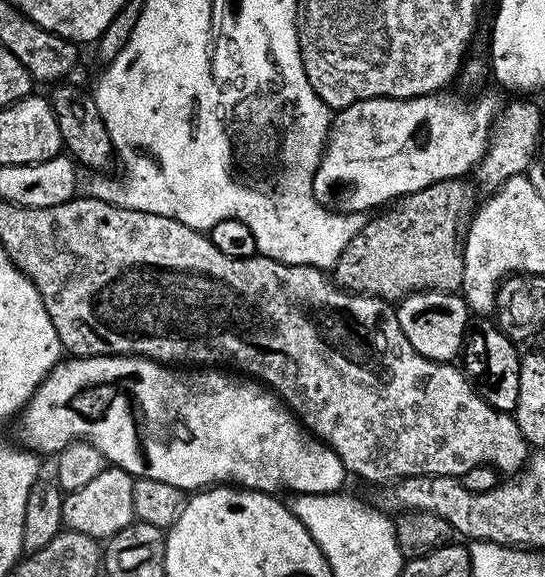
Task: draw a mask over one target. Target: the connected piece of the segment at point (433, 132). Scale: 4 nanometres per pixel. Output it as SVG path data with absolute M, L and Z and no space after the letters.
M451 92L422 94L416 98L370 98L338 111L331 119L324 152L314 176L315 195L325 198L329 186L345 182L350 186L344 207L352 212L369 212L386 207L407 194L421 192L421 188L429 188L441 180L463 178L470 170L472 173L487 151L491 127L495 125L501 102L491 94L483 94L467 103L465 99L447 93Z

